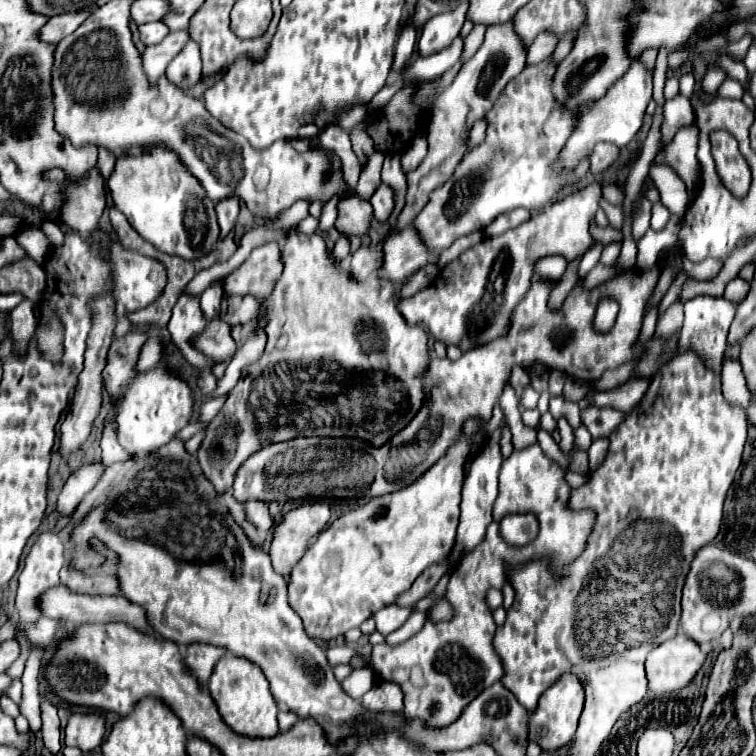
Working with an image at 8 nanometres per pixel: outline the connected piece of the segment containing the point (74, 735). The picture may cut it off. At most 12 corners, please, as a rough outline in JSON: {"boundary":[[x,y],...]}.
{"boundary":[[71,713],[65,745],[83,753],[103,743],[101,713]]}

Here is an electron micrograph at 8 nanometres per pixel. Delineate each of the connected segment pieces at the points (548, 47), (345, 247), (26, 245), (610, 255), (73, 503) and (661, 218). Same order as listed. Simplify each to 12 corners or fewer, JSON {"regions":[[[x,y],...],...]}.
{"regions":[[[541,33],[527,51],[527,67],[549,59],[557,39]],[[339,237],[331,257],[343,263],[349,257],[351,241]],[[25,227],[15,239],[43,265],[49,241],[43,229]],[[604,245],[600,262],[612,265],[617,260],[621,245]],[[103,461],[71,473],[59,493],[57,511],[69,517],[99,483]],[[661,203],[653,205],[651,229],[661,231],[669,221],[669,211]]]}

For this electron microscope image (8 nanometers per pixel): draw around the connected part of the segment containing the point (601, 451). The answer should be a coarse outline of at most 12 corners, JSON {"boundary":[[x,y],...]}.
{"boundary":[[595,439],[589,447],[589,467],[603,463],[609,439]]}

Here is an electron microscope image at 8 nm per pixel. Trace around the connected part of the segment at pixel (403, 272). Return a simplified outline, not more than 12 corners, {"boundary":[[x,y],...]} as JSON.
{"boundary":[[413,227],[385,237],[377,277],[401,283],[437,263]]}

